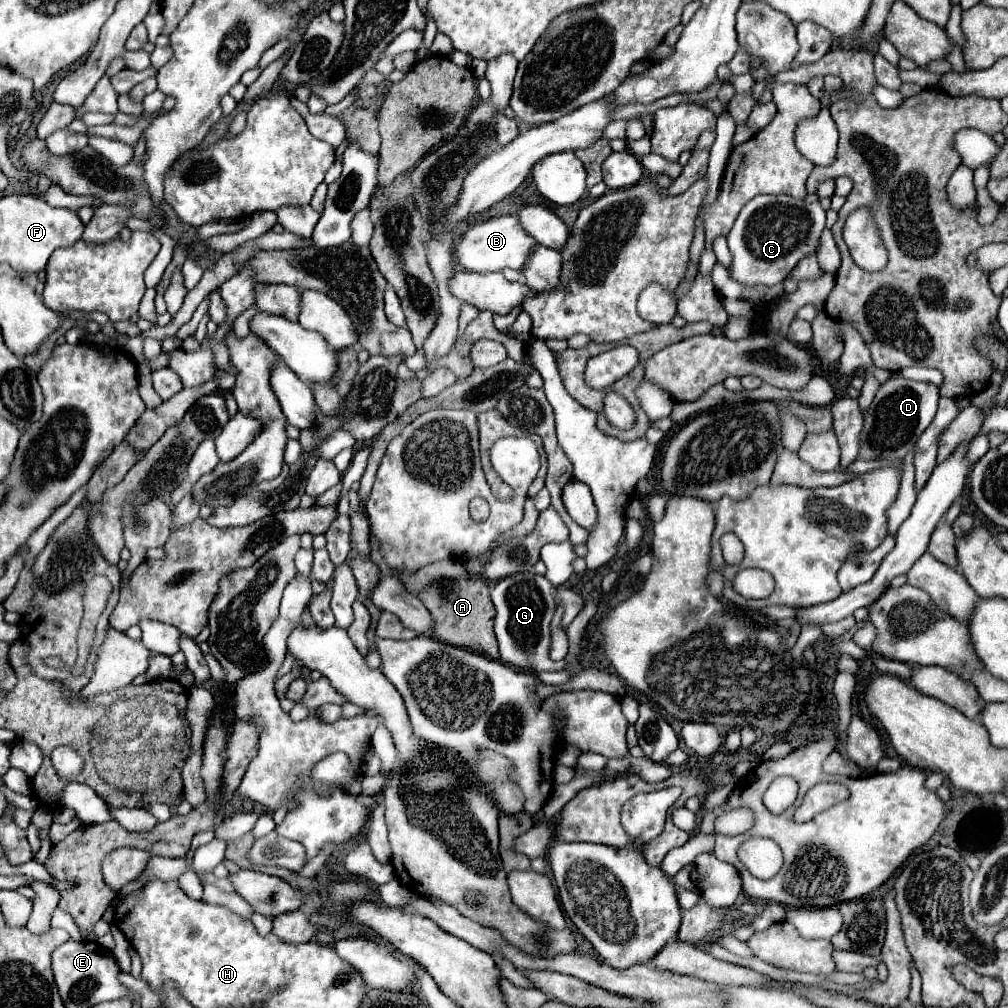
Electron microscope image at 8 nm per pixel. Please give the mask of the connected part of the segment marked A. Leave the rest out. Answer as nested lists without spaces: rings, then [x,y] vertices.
[[[469,577],[469,579],[441,579],[433,585],[425,587],[417,597],[425,603],[425,607],[431,611],[435,625],[431,637],[449,643],[467,647],[475,653],[483,653],[491,659],[499,659],[497,651],[497,639],[493,633],[493,617],[495,607],[489,599],[489,587],[479,581],[481,577]]]

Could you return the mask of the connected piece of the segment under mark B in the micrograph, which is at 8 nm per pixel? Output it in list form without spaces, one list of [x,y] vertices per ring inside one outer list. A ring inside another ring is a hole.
[[[505,215],[505,217],[493,217],[489,221],[479,221],[471,225],[461,237],[461,241],[455,245],[455,257],[459,265],[467,271],[487,273],[487,271],[503,271],[507,267],[515,271],[523,271],[529,253],[535,247],[537,247],[535,239],[531,239],[531,235],[527,235],[519,227],[519,221],[513,215]]]

